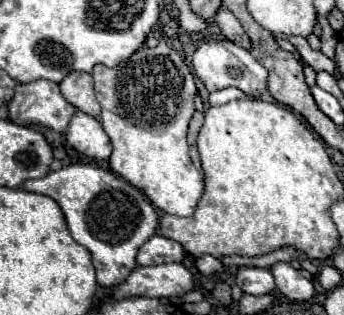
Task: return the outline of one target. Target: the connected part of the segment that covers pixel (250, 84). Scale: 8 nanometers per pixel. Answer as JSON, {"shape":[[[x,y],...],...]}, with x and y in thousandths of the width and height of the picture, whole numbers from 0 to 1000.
{"shape":[[[666,124],[584,130],[561,168],[561,232],[590,257],[602,289],[637,289],[654,276],[689,276],[730,308],[759,308],[776,289],[776,219],[706,149],[689,149]]]}

